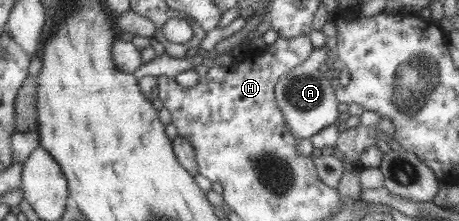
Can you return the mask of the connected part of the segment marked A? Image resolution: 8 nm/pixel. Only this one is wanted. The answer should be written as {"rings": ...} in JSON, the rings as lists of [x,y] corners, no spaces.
{"rings":[[[324,47],[313,48],[301,64],[284,72],[274,86],[274,98],[286,121],[286,126],[297,139],[309,139],[323,128],[333,125],[338,116],[335,90],[338,85],[334,76],[319,70],[321,64],[330,64]]]}

